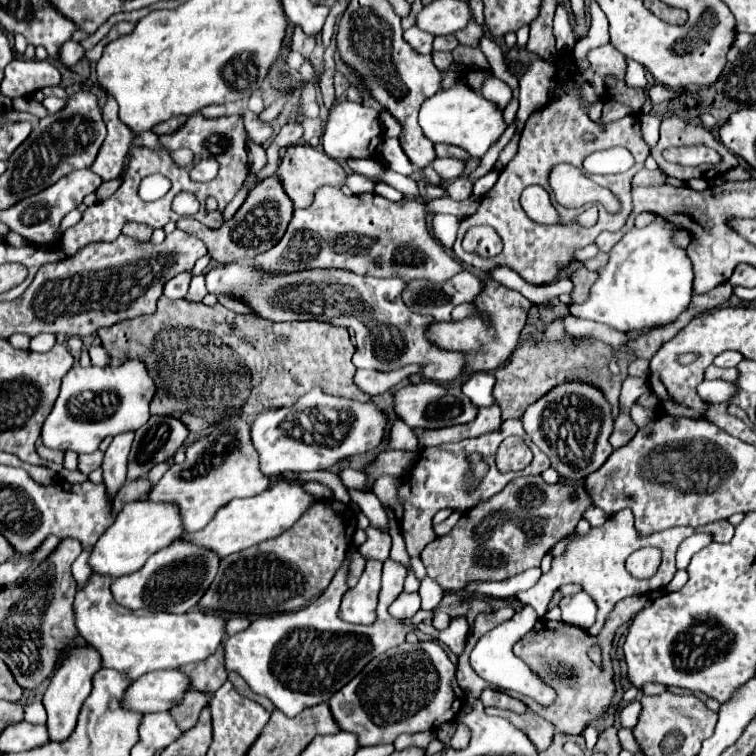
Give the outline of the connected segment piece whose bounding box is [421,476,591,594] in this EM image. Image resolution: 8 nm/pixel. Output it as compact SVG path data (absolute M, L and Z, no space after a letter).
M541 476L513 478L497 496L463 512L449 536L437 538L421 552L421 562L445 592L457 594L473 580L501 582L539 566L553 544L575 530L589 506L583 482L547 484Z

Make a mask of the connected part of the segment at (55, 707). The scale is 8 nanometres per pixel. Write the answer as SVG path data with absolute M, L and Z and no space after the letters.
M73 644L67 652L67 656L61 660L61 664L57 666L49 688L45 690L43 696L43 706L47 710L47 728L49 728L49 738L53 742L65 742L77 724L77 716L79 710L85 702L85 698L91 694L91 682L93 676L101 670L101 656L99 652L91 646L91 644Z

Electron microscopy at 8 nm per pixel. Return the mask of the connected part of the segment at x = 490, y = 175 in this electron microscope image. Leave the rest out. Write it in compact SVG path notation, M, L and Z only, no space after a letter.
M495 170L487 172L485 176L481 176L481 178L473 184L473 196L481 198L481 196L483 196L483 194L497 182L497 176L499 176L499 172L495 172Z

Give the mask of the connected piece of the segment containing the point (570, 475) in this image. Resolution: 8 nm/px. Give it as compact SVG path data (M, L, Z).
M567 380L551 388L541 396L541 400L527 408L523 414L523 426L539 450L549 456L551 466L567 480L587 478L591 472L599 470L613 452L613 446L609 444L609 436L613 432L611 404L593 384Z

